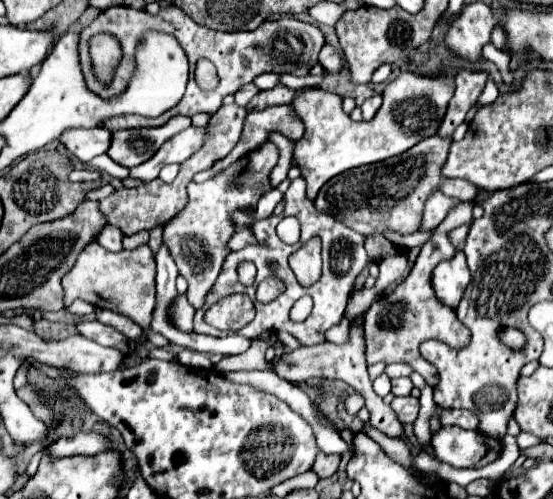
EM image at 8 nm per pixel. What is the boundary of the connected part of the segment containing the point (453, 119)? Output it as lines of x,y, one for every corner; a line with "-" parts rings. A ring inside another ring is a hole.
459,71
457,73
457,77
455,77
455,95
449,101
447,115
445,115
437,135
441,135
441,137
451,137
453,135
455,127
463,123
467,111
477,103
479,95
483,93
485,81
487,81
485,71

